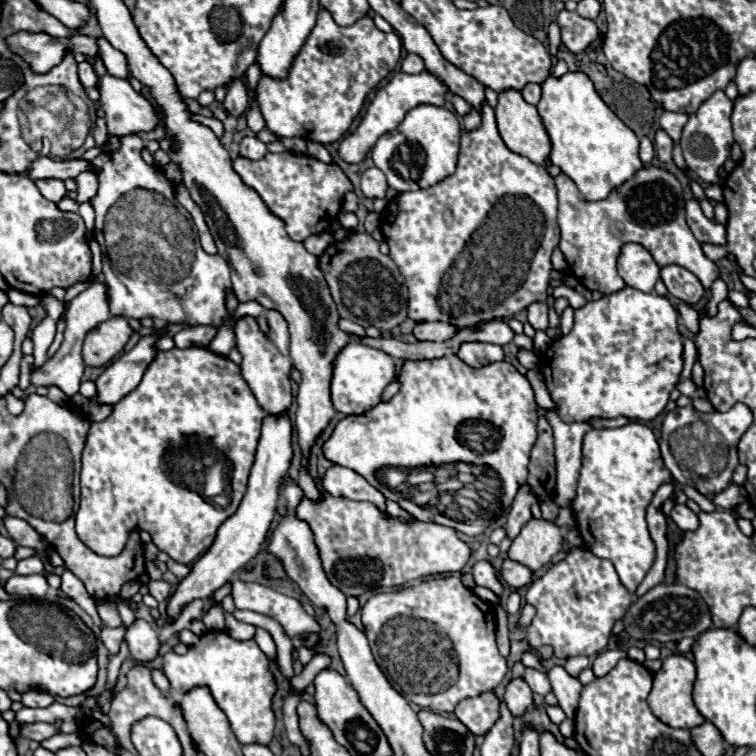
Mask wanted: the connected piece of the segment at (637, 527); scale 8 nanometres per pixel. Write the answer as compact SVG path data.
M630 421L618 429L594 429L584 435L582 471L572 511L584 545L598 557L610 559L622 585L634 593L654 563L654 543L646 527L646 507L654 491L670 481L658 441L642 423Z

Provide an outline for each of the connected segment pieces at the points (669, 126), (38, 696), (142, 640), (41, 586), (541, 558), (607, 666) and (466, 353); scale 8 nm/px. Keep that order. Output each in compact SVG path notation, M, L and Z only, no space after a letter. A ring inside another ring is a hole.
M664 111L660 117L660 127L678 143L682 135L682 127L686 125L688 115L686 113L674 113L674 111Z
M26 691L22 695L22 705L24 707L48 707L54 703L54 697L44 691Z
M136 619L136 623L132 627L128 627L124 639L128 641L132 657L140 663L154 661L158 657L160 647L162 647L158 631L152 629L150 623L146 623L142 619Z
M12 575L4 589L8 595L20 595L20 597L44 597L50 589L44 575Z
M530 519L512 541L508 557L530 567L532 571L540 571L564 547L564 535L560 529L562 527L554 521Z
M604 651L596 657L596 661L592 663L592 671L594 671L594 677L604 677L616 663L620 657L626 657L624 651Z
M462 343L458 357L466 361L470 367L482 367L494 361L502 361L504 351L500 345L492 345L492 343Z

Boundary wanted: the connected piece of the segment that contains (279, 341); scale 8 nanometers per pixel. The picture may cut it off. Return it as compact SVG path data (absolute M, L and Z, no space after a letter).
M268 311L268 325L270 325L270 339L276 343L282 355L288 355L288 349L290 349L288 323L278 311Z

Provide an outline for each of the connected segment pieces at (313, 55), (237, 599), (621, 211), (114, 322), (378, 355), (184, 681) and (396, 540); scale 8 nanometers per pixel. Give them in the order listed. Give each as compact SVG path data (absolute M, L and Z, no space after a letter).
M320 9L318 21L296 55L286 79L262 75L258 83L258 103L266 129L280 137L300 137L316 143L334 143L344 137L352 121L364 107L366 95L400 61L400 37L380 31L372 17L362 17L350 27L334 23L326 9Z
M238 577L232 579L232 599L236 609L250 609L274 617L290 637L304 631L318 633L320 623L308 615L298 599L282 595L260 583L246 583Z
M642 167L628 183L616 187L616 191L602 201L584 199L576 183L564 173L554 177L554 181L558 189L558 225L562 231L558 247L568 261L568 269L586 289L610 295L626 287L616 271L616 259L620 247L630 241L644 245L660 267L674 263L688 269L706 289L718 279L720 271L716 263L704 255L700 243L686 225L682 185L670 171L662 167Z
M110 317L108 321L94 327L84 341L82 357L86 365L102 367L112 361L118 353L122 353L124 345L132 335L132 327L126 317Z
M348 343L334 361L332 375L332 403L344 415L362 415L380 403L384 387L396 377L394 361L388 353L368 347L364 343Z
M208 631L200 637L200 643L190 647L184 655L168 651L164 655L164 675L178 695L188 693L194 687L208 687L216 705L226 713L234 735L242 745L268 745L272 741L272 695L276 693L276 685L270 673L270 659L260 651L254 639L236 641L224 631Z
M316 479L316 487L320 487L320 499L312 501L308 497L302 497L300 505L296 507L296 517L310 525L314 533L314 543L320 551L324 573L328 575L328 581L334 587L338 587L344 595L358 597L374 587L398 587L404 585L406 581L426 577L426 575L456 573L462 571L462 567L470 557L470 547L464 541L460 541L458 533L450 527L442 527L436 523L422 523L422 521L402 523L400 519L380 511L374 503L328 495L318 479Z

